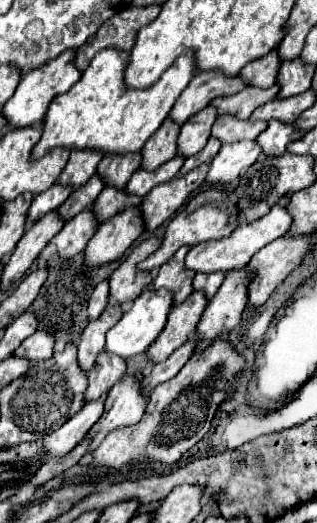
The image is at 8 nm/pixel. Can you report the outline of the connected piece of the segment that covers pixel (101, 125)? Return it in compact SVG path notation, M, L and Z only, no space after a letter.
M103 49L89 63L81 79L67 91L57 95L43 119L43 137L33 147L31 157L41 159L47 151L61 147L69 151L95 149L111 155L139 153L147 139L161 127L167 119L173 103L189 85L195 73L193 53L181 55L149 89L127 89L123 83L123 71L127 59L117 49Z

